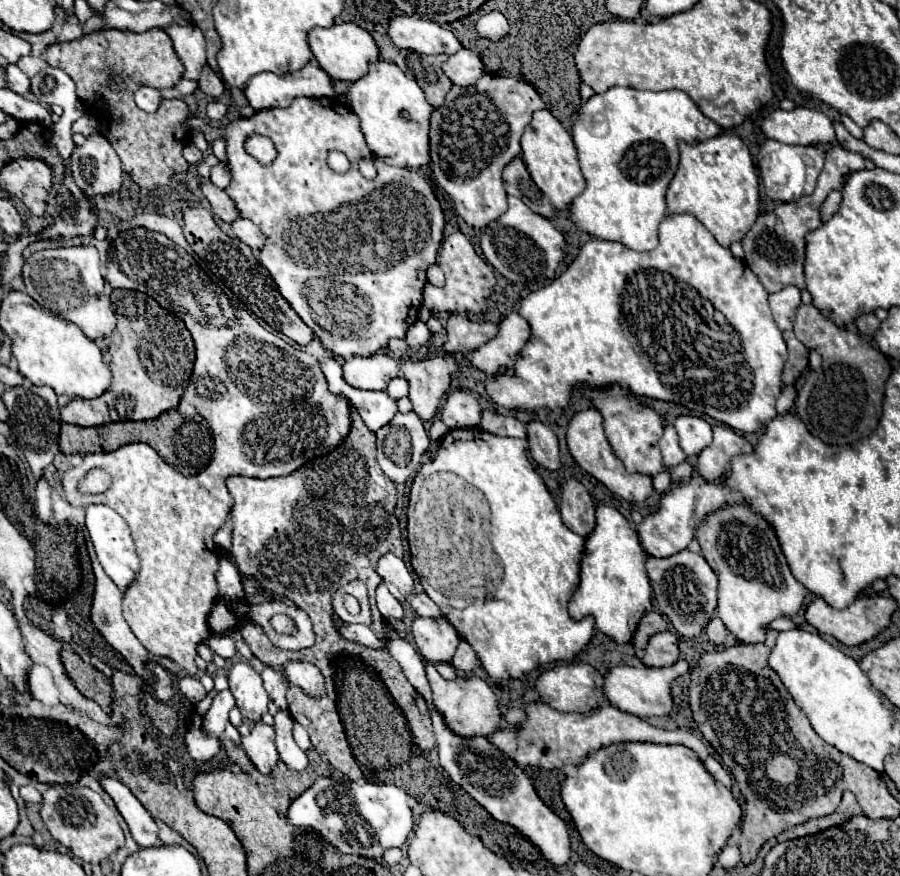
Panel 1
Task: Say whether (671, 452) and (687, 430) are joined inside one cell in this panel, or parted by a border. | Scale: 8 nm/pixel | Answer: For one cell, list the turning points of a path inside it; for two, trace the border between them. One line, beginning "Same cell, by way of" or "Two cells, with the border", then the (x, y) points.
Two cells, with the border (673, 423), (680, 439), (680, 446), (689, 456), (689, 460)

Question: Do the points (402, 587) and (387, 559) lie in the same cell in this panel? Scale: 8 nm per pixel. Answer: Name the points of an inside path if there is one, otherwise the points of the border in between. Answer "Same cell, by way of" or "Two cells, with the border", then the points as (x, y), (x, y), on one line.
Same cell, by way of (391, 573)

